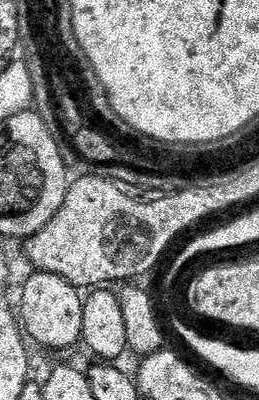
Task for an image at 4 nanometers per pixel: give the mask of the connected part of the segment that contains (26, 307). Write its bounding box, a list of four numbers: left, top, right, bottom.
[18,271,85,349]

